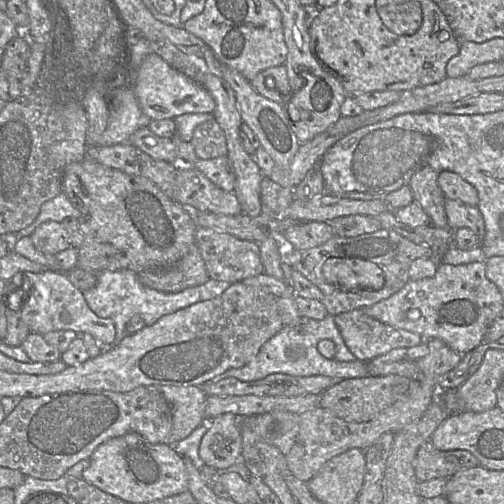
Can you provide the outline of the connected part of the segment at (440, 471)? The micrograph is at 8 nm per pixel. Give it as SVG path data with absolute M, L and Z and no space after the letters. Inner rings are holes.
M431 439L425 441L418 449L415 459L413 461L413 467L415 475L419 482L425 482L435 478L450 478L455 473L481 466L478 459L467 450L450 450L441 451L437 449Z

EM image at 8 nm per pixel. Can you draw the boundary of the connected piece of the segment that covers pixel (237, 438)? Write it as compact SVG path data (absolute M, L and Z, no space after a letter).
M224 413L208 421L208 430L198 450L204 464L224 469L241 461L241 418L232 413Z

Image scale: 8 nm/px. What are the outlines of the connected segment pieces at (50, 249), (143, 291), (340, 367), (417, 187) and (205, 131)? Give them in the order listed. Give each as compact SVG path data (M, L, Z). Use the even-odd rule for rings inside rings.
M46 221L30 237L35 248L50 257L71 247L69 236L61 222Z
M122 269L99 273L96 285L83 291L83 294L88 306L98 317L113 320L116 329L114 344L117 344L128 335L126 324L133 316L141 316L145 325L151 326L165 315L220 296L230 285L231 283L228 282L209 279L202 285L190 287L177 293L164 293L143 286L139 282L136 272Z
M327 315L321 320L303 319L298 326L284 326L276 335L268 339L260 348L258 354L246 365L232 368L215 376L207 383L214 383L228 377L234 377L243 382L255 381L274 373L291 376L324 375L334 379L363 378L370 376L367 362L357 360L345 345L341 333L335 324L335 316ZM329 339L335 345L333 359L324 357L318 350L318 343Z
M429 166L418 170L410 179L408 186L413 200L421 206L430 219L430 224L441 229L448 229L445 213L445 200L438 186L439 172Z
M214 118L198 125L190 142L200 160L227 156L224 132Z

